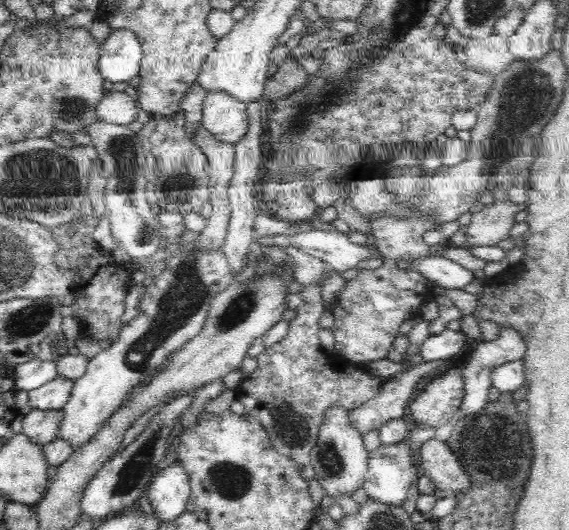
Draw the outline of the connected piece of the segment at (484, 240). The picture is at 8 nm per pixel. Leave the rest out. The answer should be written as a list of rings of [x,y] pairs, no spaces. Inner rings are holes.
[[[497,201],[493,207],[485,207],[473,215],[471,224],[465,228],[464,246],[491,247],[509,237],[515,216],[523,215],[525,205],[501,203]]]

